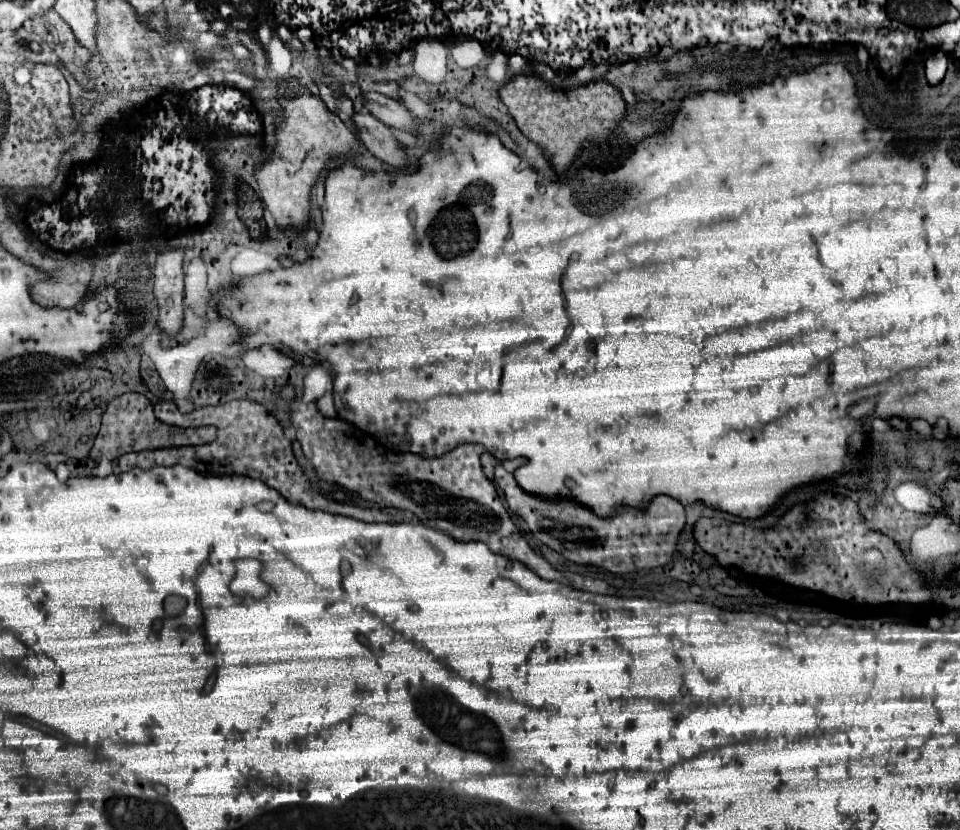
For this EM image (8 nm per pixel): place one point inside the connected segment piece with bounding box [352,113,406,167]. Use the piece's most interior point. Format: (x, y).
(373, 134)

